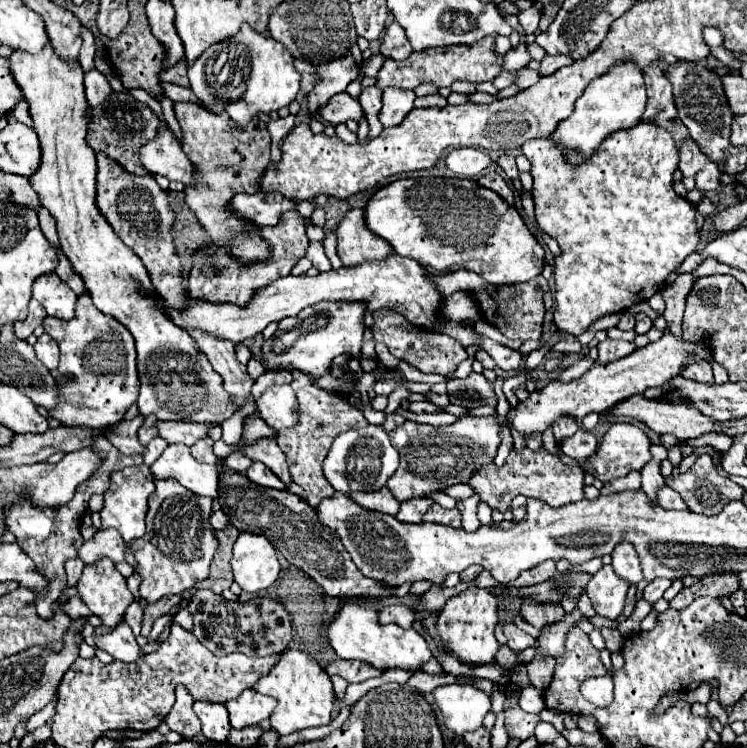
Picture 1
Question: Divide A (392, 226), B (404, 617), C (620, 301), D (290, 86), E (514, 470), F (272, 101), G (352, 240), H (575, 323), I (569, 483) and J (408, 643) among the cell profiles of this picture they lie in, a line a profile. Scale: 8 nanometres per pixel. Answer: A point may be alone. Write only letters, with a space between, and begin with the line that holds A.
A
B
C H
D F
E I
G
J

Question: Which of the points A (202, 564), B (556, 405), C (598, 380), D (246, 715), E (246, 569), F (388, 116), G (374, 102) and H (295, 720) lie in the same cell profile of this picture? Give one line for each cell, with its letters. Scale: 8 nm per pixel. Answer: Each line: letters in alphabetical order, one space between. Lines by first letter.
A
B C
D
E
F
G
H

